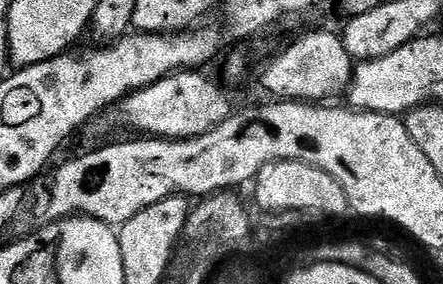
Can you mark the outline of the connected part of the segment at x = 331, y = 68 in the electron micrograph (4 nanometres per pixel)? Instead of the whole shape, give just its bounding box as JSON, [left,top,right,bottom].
[263,31,353,101]

